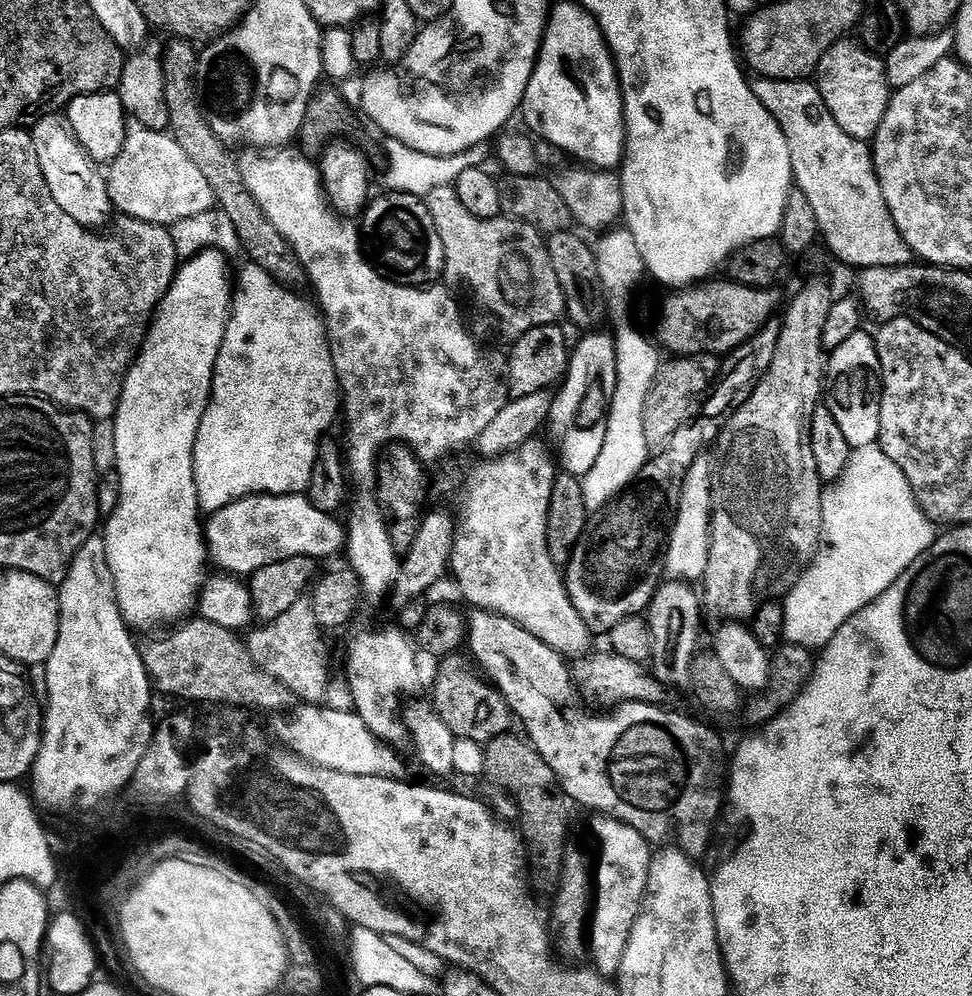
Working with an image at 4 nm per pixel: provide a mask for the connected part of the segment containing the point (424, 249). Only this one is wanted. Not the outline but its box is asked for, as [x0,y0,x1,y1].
[362,191,446,286]

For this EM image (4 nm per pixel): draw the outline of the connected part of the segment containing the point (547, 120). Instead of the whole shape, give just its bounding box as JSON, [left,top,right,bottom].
[522,2,624,170]

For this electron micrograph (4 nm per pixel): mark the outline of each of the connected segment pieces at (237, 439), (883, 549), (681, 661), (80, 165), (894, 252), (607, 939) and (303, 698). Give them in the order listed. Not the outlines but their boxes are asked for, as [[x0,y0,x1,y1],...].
[[194,263,342,514],[782,444,938,650],[646,581,704,689],[30,114,114,229],[751,78,914,270],[590,818,654,978],[246,599,328,705]]

